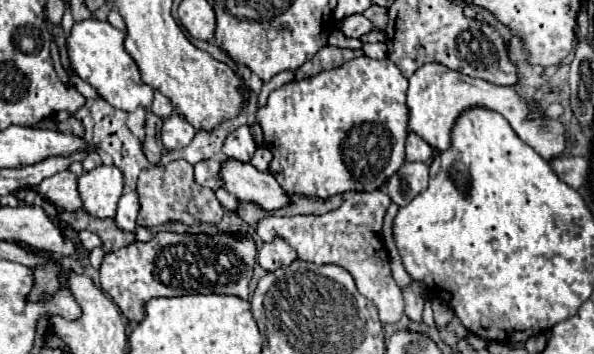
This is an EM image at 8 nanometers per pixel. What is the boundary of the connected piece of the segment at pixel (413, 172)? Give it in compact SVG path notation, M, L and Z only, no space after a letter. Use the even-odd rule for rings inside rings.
M405 162L387 182L385 192L397 206L407 206L427 188L429 166L423 162Z

